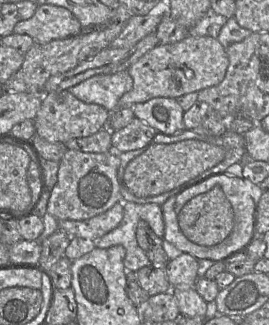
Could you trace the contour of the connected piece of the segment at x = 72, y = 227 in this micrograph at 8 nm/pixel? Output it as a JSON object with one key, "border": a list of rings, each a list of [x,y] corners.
{"border":[[[127,201],[118,202],[108,211],[91,219],[58,220],[59,229],[64,230],[71,237],[98,241],[121,223],[124,214],[123,202]]]}

